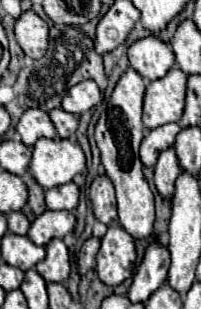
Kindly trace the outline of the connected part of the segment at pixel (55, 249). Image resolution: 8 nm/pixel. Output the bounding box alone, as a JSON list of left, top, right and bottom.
[36,238,70,282]

